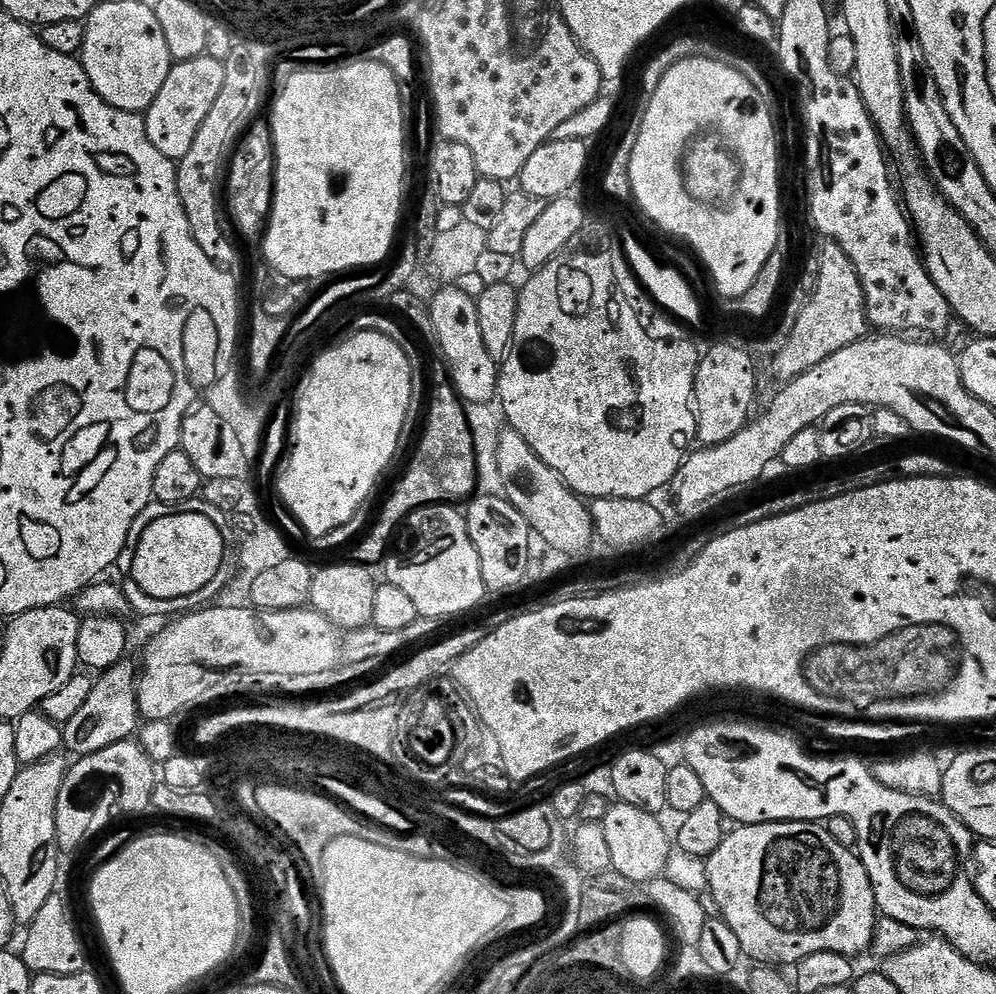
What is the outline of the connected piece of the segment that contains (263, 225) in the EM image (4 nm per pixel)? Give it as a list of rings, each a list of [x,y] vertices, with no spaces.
[[[253,123],[244,133],[244,137],[236,146],[236,152],[232,156],[232,166],[228,170],[226,216],[230,224],[232,219],[237,232],[235,235],[241,241],[242,239],[263,241],[272,214],[272,198],[276,183],[276,143],[272,140],[271,123],[260,123]]]

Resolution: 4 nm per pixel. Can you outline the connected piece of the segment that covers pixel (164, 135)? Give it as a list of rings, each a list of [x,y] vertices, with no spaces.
[[[202,55],[173,63],[162,90],[158,90],[158,98],[154,98],[148,111],[143,113],[146,134],[150,134],[150,142],[154,142],[158,154],[166,154],[166,158],[177,162],[190,154],[190,146],[194,146],[194,138],[198,138],[202,122],[206,122],[214,101],[218,99],[218,94],[222,94],[222,82],[226,82],[224,62],[215,61],[210,56]]]

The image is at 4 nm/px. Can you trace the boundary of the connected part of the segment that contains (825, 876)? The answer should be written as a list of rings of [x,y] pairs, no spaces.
[[[777,820],[770,824],[745,824],[733,833],[725,835],[720,846],[714,850],[712,856],[707,857],[708,890],[712,892],[712,898],[719,915],[734,930],[738,938],[738,946],[745,957],[748,956],[760,966],[795,966],[802,958],[810,954],[822,954],[833,952],[849,958],[856,958],[859,952],[867,953],[872,946],[875,934],[875,926],[878,919],[876,895],[872,889],[872,879],[866,874],[866,866],[860,861],[859,855],[853,849],[846,846],[838,846],[834,838],[830,838],[827,827],[820,822],[807,820]]]

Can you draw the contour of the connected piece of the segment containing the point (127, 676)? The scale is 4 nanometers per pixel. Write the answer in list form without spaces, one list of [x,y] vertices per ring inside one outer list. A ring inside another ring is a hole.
[[[123,658],[112,668],[102,672],[93,683],[90,698],[70,718],[68,724],[63,725],[64,742],[63,747],[73,752],[73,757],[89,756],[98,750],[106,750],[106,746],[114,746],[114,742],[133,739],[137,734],[136,727],[142,724],[140,714],[140,702],[138,700],[138,664]]]

